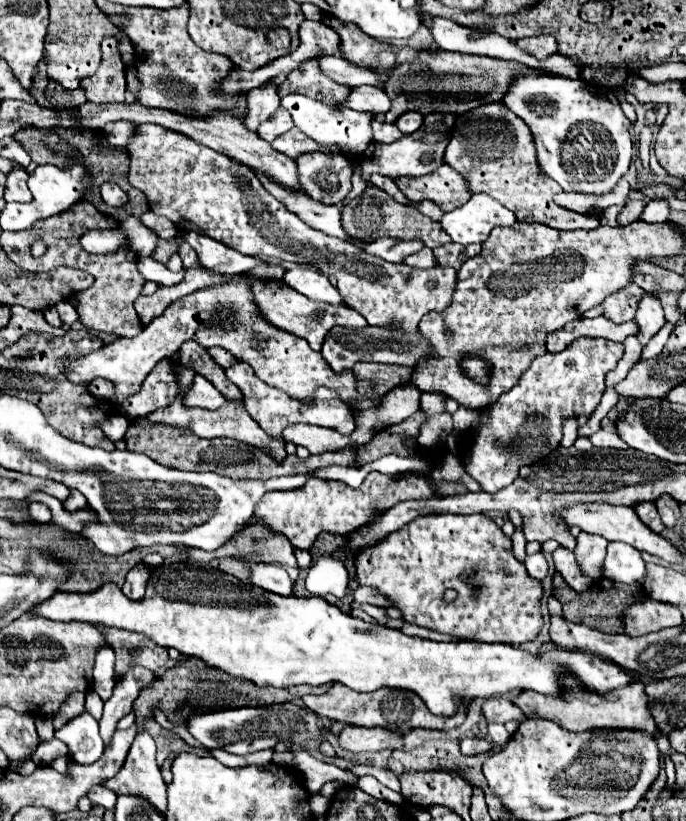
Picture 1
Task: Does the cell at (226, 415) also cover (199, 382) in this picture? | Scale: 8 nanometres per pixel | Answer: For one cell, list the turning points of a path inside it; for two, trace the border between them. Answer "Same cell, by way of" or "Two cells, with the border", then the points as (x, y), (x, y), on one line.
Two cells, with the border (196, 374), (192, 386), (189, 386), (188, 391), (184, 393), (184, 398), (182, 399), (184, 407), (218, 410), (228, 401)

